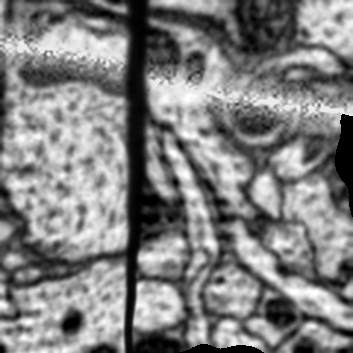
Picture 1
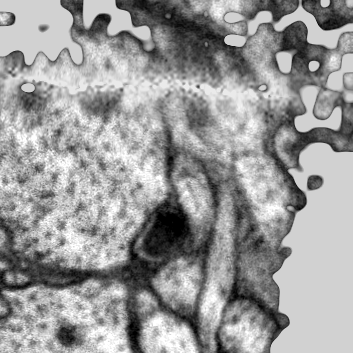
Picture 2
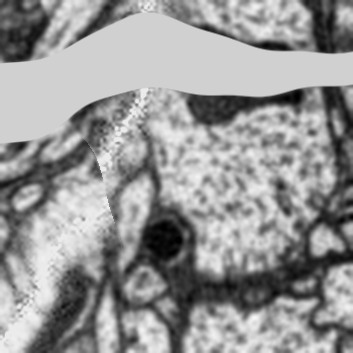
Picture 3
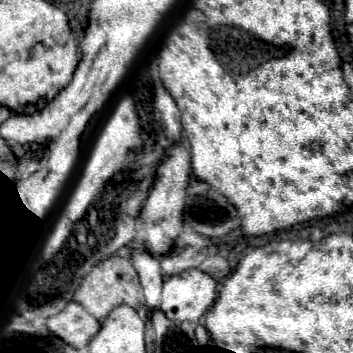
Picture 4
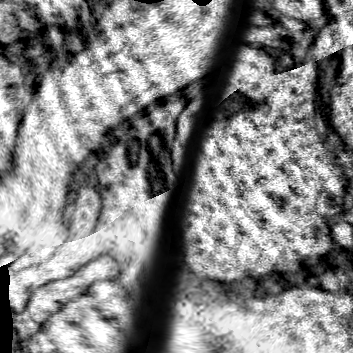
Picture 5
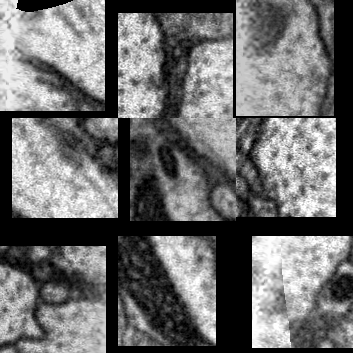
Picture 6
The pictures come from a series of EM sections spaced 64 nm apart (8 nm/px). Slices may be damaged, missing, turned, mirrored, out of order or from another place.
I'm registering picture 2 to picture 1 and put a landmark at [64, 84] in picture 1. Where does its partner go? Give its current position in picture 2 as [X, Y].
[52, 104]

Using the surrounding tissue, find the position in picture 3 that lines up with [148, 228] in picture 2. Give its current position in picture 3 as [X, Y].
[178, 228]

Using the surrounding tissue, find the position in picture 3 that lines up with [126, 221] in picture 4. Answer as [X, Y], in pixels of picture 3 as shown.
[100, 287]

